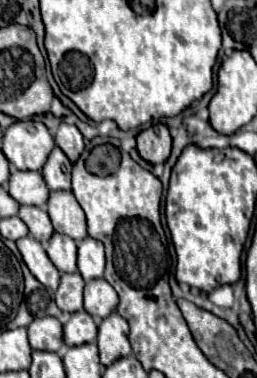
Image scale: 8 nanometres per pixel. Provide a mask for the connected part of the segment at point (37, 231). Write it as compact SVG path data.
M21 205L19 207L19 213L17 217L29 227L29 235L35 237L37 241L41 241L43 245L49 241L51 233L53 233L53 225L51 225L51 219L47 215L45 209L41 207L27 207L27 205Z

